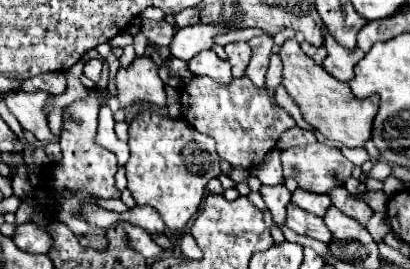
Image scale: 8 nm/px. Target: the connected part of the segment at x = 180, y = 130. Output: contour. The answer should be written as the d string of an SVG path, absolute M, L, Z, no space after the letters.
M142 111L138 113L136 119L130 121L128 145L130 145L130 159L126 163L126 179L128 179L128 189L134 195L136 203L158 209L168 229L182 231L190 221L190 217L198 211L208 181L220 175L220 157L216 153L216 145L212 137L192 129L188 123L182 121L182 117L170 119L154 111L152 113Z

